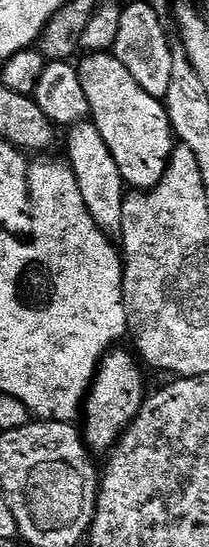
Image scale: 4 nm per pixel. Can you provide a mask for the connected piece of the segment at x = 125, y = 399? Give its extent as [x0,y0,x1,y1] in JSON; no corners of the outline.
[83,347,147,450]

